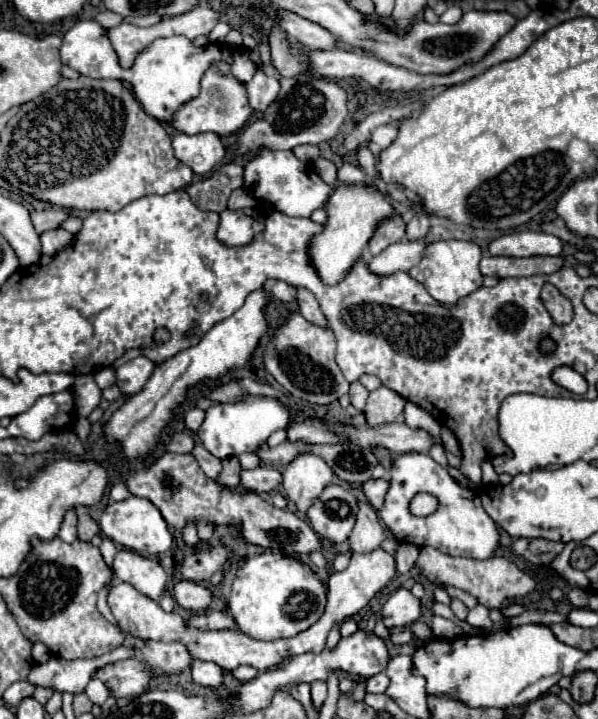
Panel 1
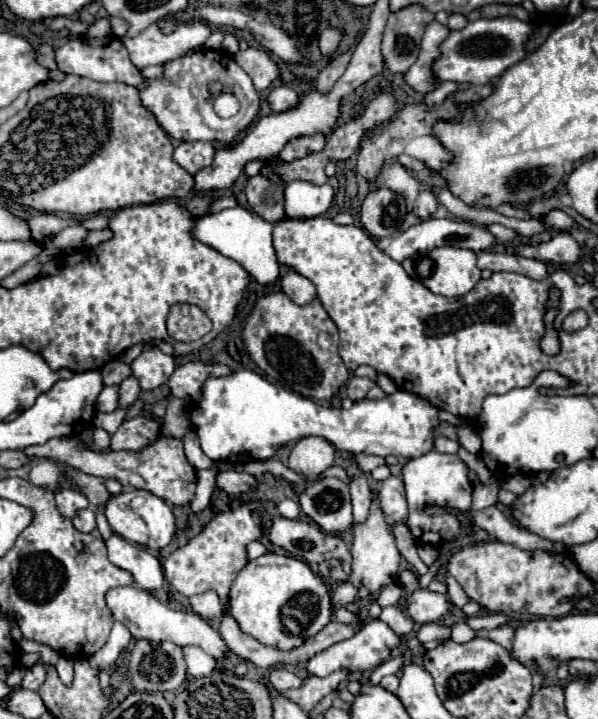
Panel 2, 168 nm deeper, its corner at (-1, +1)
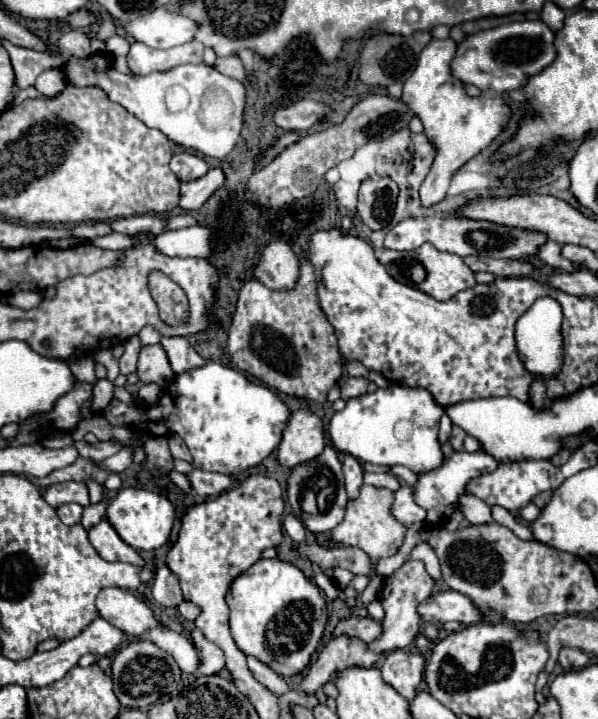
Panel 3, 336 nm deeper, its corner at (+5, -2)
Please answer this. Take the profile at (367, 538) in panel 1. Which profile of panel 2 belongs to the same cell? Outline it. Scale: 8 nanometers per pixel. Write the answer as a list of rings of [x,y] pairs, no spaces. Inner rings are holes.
[[[365,473],[353,475],[349,487],[351,487],[351,501],[353,501],[353,517],[355,521],[365,521],[371,505],[371,489]]]

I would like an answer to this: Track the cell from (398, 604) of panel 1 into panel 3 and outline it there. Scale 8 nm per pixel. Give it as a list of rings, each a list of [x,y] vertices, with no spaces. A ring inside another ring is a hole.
[[[455,590],[431,594],[423,604],[419,604],[419,616],[423,622],[441,626],[449,620],[457,620],[461,624],[475,624],[481,620],[479,608],[467,596]]]

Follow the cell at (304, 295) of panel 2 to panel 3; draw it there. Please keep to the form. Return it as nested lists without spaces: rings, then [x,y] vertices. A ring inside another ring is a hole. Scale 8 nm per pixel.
[[[271,242],[261,256],[255,276],[271,290],[291,290],[299,278],[299,260],[285,242]]]

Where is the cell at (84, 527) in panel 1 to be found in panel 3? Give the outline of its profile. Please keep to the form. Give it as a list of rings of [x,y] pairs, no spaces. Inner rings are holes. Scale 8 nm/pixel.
[[[63,504],[57,508],[57,514],[61,518],[63,524],[67,526],[75,526],[81,522],[81,516],[83,516],[83,508],[79,504]]]

